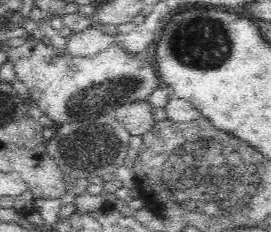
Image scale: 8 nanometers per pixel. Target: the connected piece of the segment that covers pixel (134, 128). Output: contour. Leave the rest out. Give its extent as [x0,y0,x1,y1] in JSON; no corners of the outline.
[114,99,155,136]

